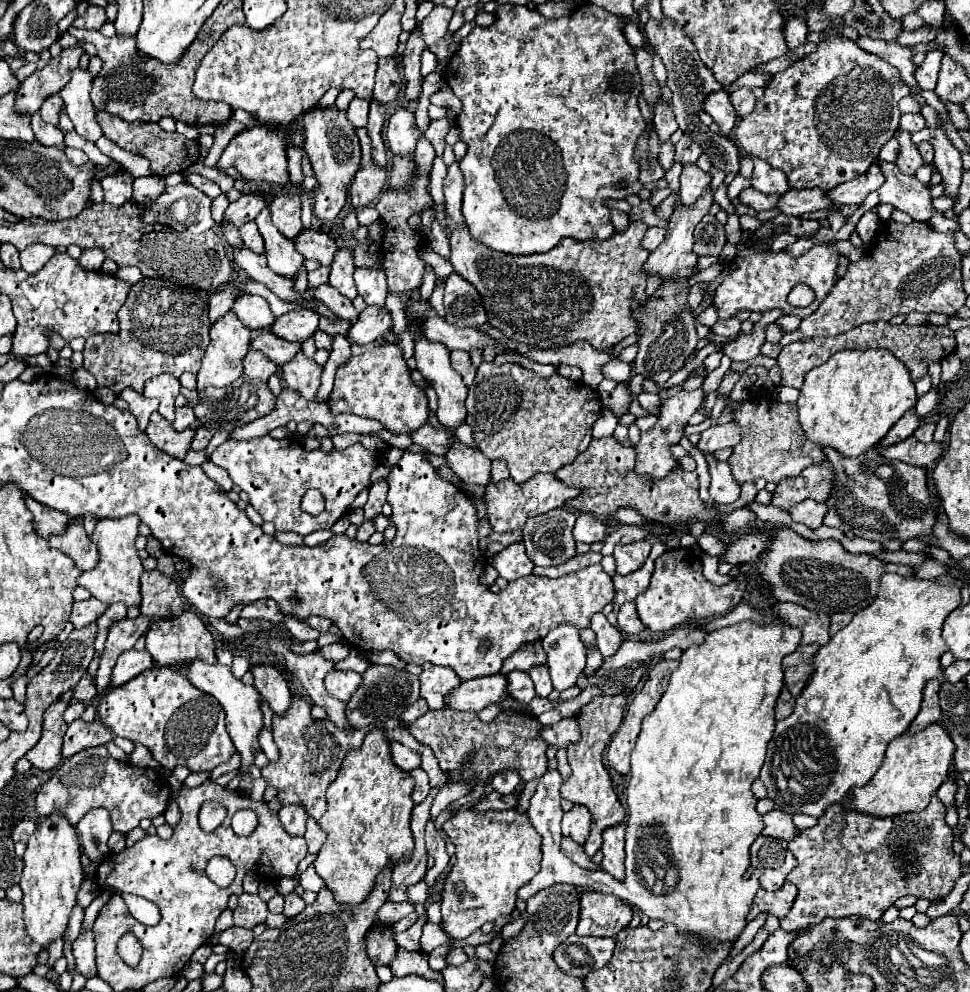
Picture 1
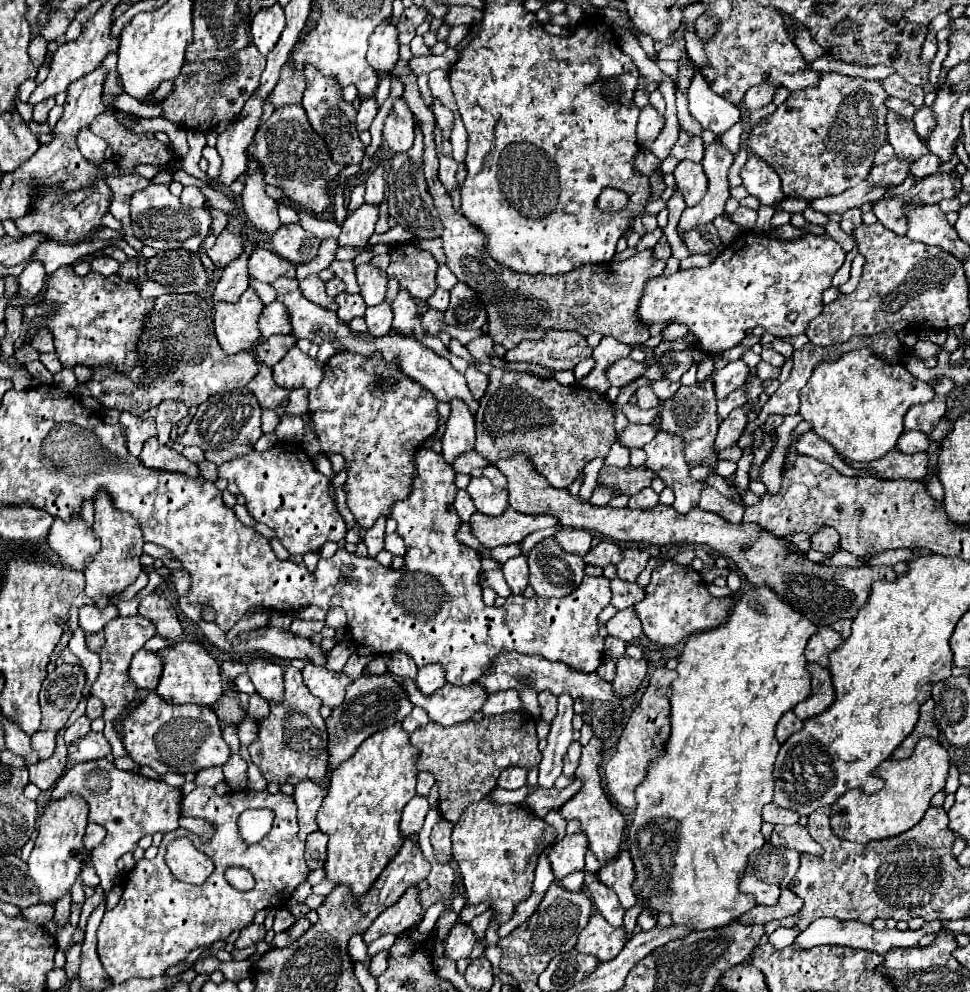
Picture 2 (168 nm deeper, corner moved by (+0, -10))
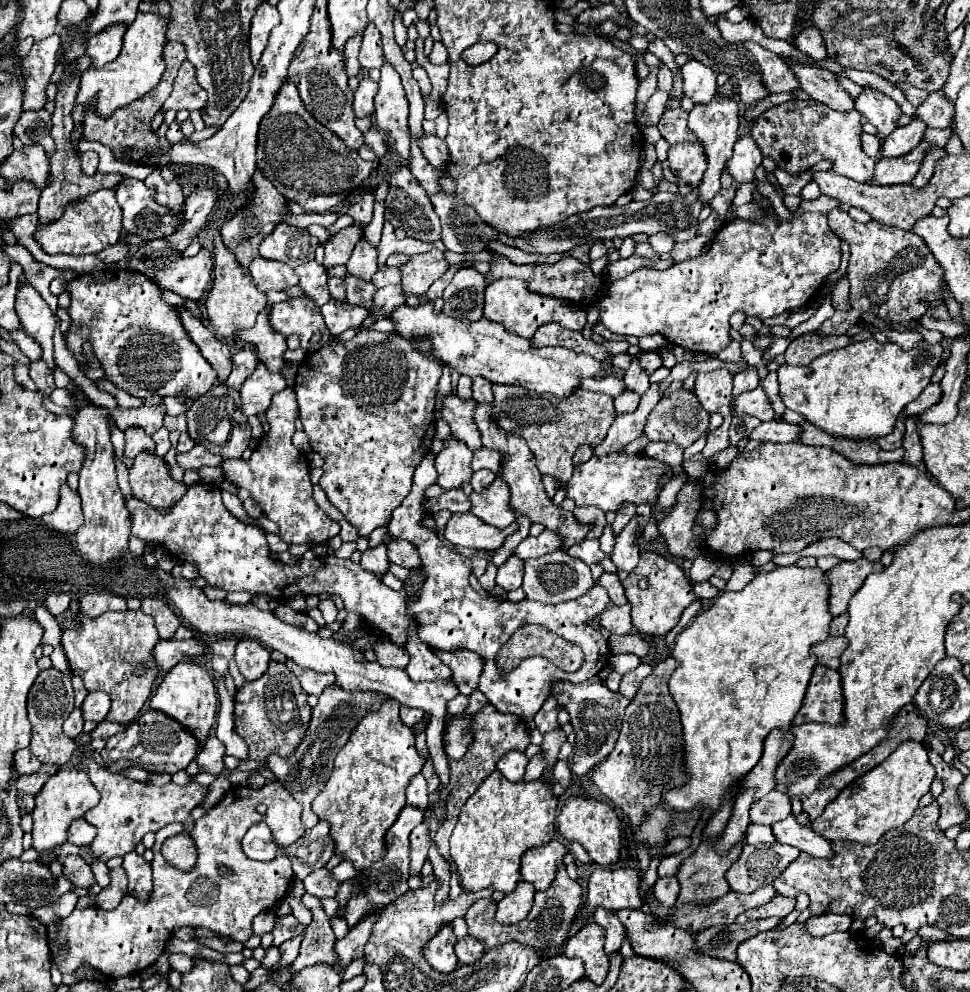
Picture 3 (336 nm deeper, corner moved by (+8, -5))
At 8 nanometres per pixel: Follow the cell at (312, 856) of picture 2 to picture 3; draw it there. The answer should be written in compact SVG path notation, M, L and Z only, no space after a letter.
M320 819L306 835L288 847L288 857L292 861L294 877L304 879L312 871L324 867L336 853L336 843L330 837L330 823Z

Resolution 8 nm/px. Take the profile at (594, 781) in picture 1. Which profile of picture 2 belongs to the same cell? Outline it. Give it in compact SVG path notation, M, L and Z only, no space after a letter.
M592 736L592 740L582 748L582 758L580 758L580 766L576 768L576 776L582 780L582 788L576 796L572 796L562 808L560 814L564 818L578 818L582 824L582 830L586 832L588 840L590 840L590 850L594 852L594 856L600 862L608 862L612 860L612 856L618 854L620 850L620 842L622 842L622 832L624 832L624 816L610 804L610 800L604 794L604 788L600 784L600 774L598 774L598 766L602 762L602 746L604 740L600 736Z

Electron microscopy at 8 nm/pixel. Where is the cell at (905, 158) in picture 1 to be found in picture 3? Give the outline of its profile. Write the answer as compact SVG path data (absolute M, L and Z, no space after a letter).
M864 85L862 93L856 97L856 109L872 123L876 125L878 133L882 137L888 137L896 129L896 119L902 115L900 107L886 97L884 93Z

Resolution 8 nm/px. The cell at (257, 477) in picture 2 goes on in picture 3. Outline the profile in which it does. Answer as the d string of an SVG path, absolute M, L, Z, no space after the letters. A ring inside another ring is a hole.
M292 387L276 393L272 405L265 412L270 429L258 449L252 453L250 461L244 459L228 459L222 463L224 477L232 481L236 487L248 489L254 501L262 507L266 517L280 527L280 537L288 543L300 545L322 545L328 543L334 535L340 533L340 523L332 521L314 501L312 483L308 475L306 457L294 447L292 436L296 431L295 421L298 419L298 403ZM278 423L278 427L274 427Z

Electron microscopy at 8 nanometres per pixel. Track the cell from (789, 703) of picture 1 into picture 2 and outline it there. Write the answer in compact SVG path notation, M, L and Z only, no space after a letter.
M788 710L782 714L778 726L776 726L776 738L778 742L784 742L792 732L798 732L802 728L802 720L798 720L798 716L794 714L794 710Z

